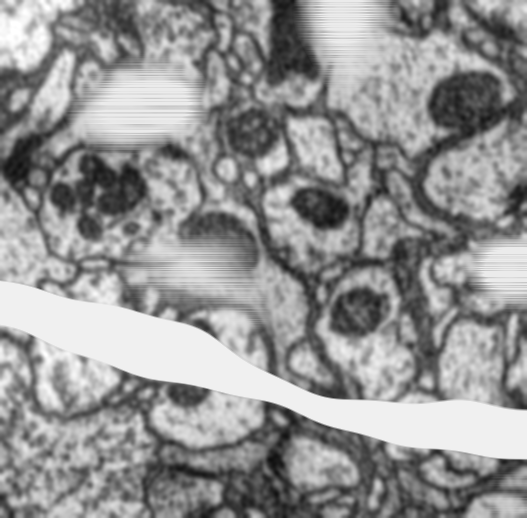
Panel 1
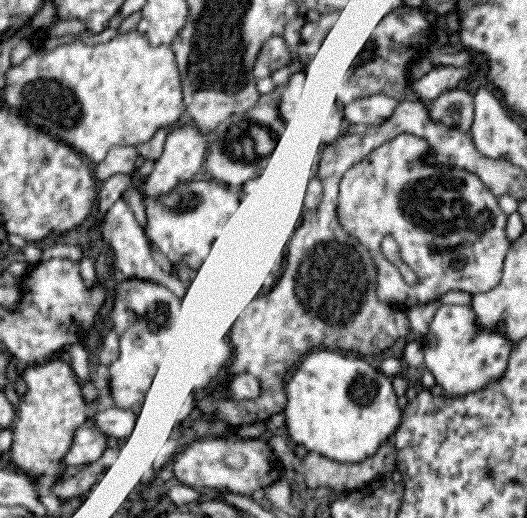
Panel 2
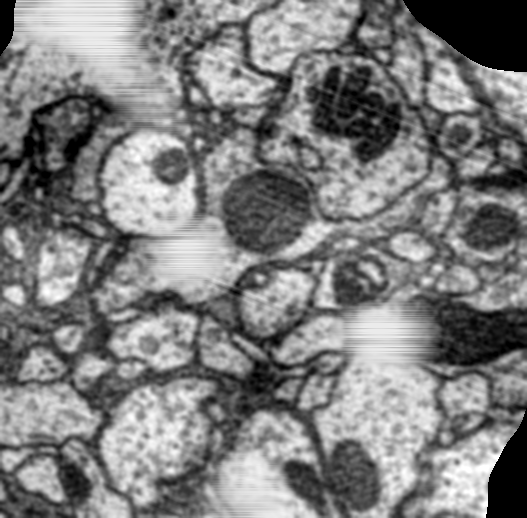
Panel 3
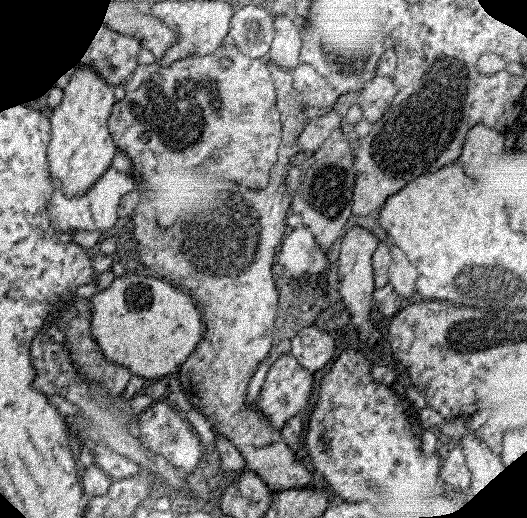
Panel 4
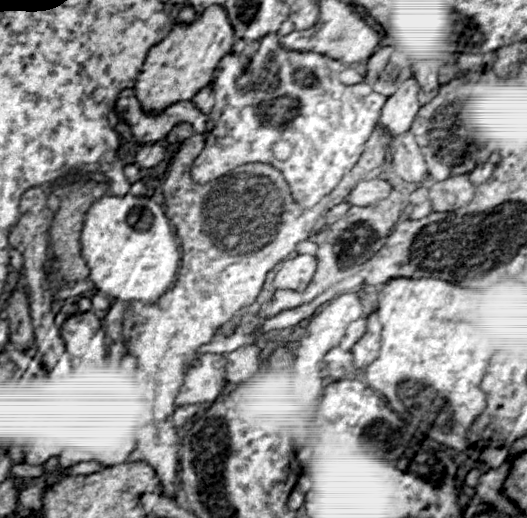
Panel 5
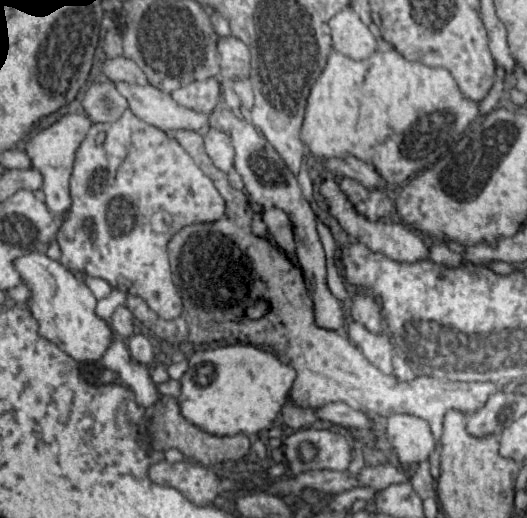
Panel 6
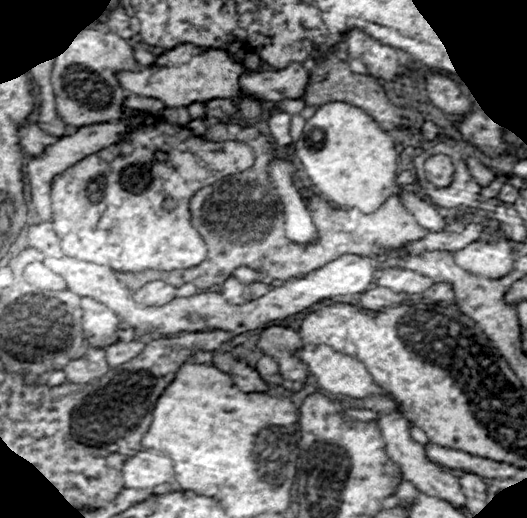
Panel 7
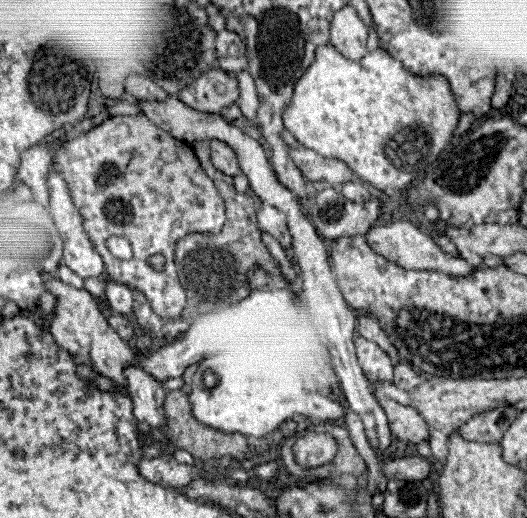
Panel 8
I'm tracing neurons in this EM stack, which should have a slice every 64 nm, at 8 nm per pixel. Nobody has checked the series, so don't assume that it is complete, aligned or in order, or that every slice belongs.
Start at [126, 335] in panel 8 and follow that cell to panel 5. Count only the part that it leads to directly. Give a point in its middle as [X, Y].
[180, 134]

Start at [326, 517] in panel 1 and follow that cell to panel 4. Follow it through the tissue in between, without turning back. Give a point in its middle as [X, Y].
[118, 467]

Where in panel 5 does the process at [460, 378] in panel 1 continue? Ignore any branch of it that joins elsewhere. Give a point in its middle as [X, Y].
[90, 507]

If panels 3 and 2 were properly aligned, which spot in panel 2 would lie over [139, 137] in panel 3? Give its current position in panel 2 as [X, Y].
[380, 428]

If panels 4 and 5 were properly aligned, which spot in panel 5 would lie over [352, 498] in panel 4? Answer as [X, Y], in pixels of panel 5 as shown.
[195, 504]

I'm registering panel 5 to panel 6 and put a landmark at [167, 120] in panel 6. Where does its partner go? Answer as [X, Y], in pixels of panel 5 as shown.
[382, 139]

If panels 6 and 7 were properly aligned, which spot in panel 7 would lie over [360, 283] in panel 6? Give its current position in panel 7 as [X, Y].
[343, 318]

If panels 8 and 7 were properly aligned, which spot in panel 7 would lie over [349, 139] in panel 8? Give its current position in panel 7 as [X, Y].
[228, 402]

